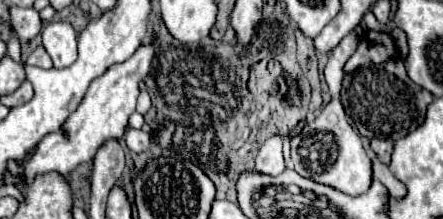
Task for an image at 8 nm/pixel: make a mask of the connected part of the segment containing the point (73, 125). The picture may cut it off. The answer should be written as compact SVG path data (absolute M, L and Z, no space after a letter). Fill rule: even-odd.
M153 44L139 46L137 52L123 64L111 66L101 78L93 80L83 102L79 108L69 114L69 118L63 122L61 130L57 134L49 134L41 140L37 150L33 152L31 160L23 164L27 184L33 182L37 174L45 174L51 170L57 170L61 174L69 174L79 164L93 160L95 152L103 146L109 138L121 138L127 128L127 118L135 112L137 96L139 96L139 80L149 74L149 62L153 60ZM67 132L67 134L65 134Z

